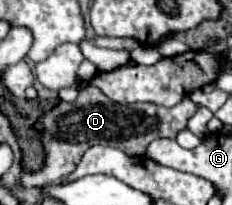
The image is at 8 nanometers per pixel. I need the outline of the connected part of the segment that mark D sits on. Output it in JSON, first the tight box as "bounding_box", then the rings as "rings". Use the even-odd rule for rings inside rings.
{"bounding_box":[22,88,196,186],"rings":[[[84,88],[80,90],[76,102],[60,102],[56,108],[46,112],[42,120],[36,124],[40,130],[44,148],[46,148],[46,162],[40,172],[26,172],[22,174],[22,186],[46,186],[66,178],[82,160],[82,154],[96,144],[114,146],[130,156],[144,156],[146,146],[154,138],[176,138],[194,116],[196,104],[190,98],[184,98],[174,108],[164,108],[148,102],[136,104],[116,104],[106,98],[98,88]]]}

